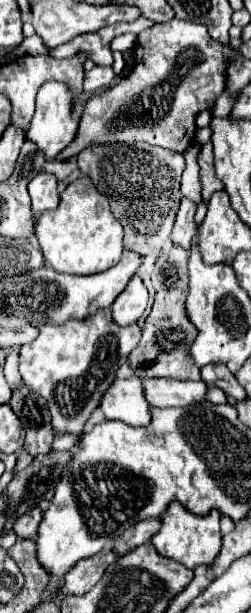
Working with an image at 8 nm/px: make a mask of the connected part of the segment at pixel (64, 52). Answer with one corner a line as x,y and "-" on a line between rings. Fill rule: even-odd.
139,18
131,24
119,24
119,26
105,26
103,30
97,30
97,32
91,32
91,34
81,34
81,36
75,36
71,42
65,42
57,48
51,50
51,56
55,58
69,58
81,50
87,50
91,56
91,60
99,66
111,66
113,64
113,56
111,56
111,50
109,50
109,44
115,36
119,34
125,34
125,32
143,32
147,28
151,28
155,22
151,22
149,18

